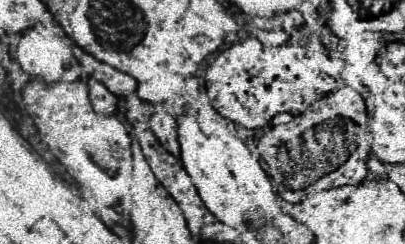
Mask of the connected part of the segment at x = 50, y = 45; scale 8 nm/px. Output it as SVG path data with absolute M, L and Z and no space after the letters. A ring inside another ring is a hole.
M44 23L26 29L18 47L18 59L24 71L46 81L72 83L82 75L82 65L66 41Z

